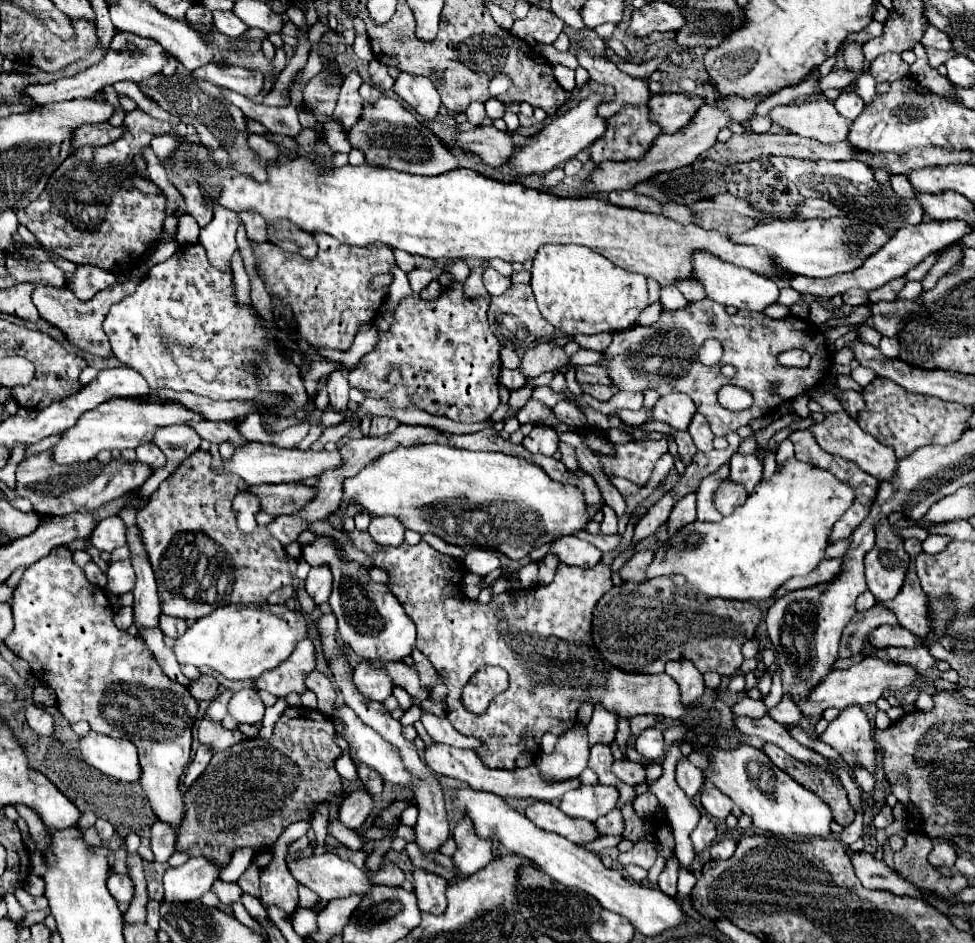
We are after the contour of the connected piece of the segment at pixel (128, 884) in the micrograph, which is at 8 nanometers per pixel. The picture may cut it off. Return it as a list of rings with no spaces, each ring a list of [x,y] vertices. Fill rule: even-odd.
[[[111,874],[107,880],[107,888],[117,902],[131,902],[133,898],[133,882],[127,874]]]

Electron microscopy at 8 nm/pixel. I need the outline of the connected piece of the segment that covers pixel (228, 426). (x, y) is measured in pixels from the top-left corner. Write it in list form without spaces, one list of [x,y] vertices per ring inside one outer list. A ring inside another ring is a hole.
[[[203,420],[203,422],[195,422],[191,424],[195,428],[195,432],[207,440],[207,442],[215,442],[215,444],[223,444],[223,442],[229,442],[233,444],[235,448],[239,446],[245,446],[249,440],[245,440],[233,422],[211,422],[211,420]]]

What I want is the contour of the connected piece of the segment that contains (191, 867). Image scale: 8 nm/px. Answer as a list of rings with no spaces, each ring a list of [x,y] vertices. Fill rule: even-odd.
[[[191,856],[185,864],[169,868],[163,876],[167,902],[191,902],[211,890],[219,878],[221,864],[207,860],[205,856]]]

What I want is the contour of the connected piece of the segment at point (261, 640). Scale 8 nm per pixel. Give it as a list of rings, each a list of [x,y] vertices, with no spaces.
[[[249,604],[223,606],[205,618],[195,620],[173,648],[179,664],[207,666],[229,680],[259,678],[265,670],[277,668],[291,656],[295,644],[307,638],[307,620],[299,608],[289,610],[285,604]]]

